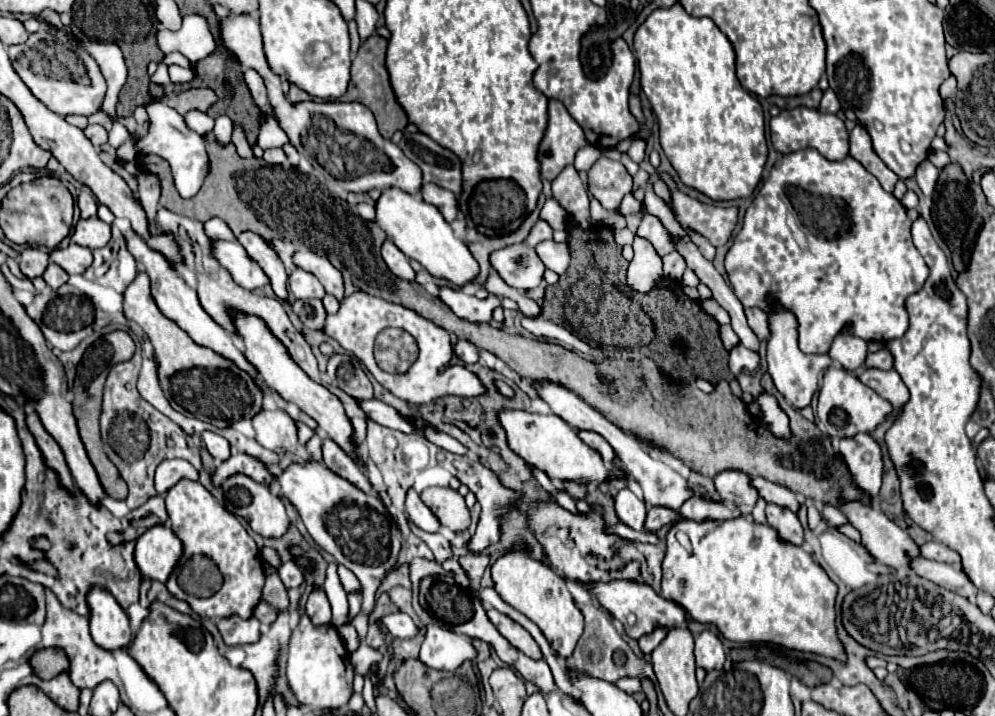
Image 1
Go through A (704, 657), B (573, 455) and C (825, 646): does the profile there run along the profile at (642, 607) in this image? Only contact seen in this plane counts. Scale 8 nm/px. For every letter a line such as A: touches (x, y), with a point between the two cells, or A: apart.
A: apart
B: apart
C: touches (676, 604)

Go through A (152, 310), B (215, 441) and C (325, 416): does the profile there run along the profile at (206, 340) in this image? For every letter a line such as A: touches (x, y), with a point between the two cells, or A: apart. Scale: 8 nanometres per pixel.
A: touches (183, 328)
B: apart
C: touches (248, 360)

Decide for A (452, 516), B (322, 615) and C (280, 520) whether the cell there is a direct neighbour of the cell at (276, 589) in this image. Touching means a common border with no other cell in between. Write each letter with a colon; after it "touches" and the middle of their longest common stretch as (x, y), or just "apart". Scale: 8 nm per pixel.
A: apart
B: apart
C: apart

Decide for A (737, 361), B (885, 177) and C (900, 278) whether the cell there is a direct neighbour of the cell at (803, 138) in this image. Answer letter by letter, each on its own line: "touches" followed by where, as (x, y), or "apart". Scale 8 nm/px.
A: apart
B: touches (849, 143)
C: touches (818, 152)

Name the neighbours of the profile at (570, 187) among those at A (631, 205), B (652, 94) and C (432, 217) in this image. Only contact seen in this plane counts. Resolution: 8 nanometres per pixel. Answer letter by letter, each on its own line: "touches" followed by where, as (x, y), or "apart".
A: apart
B: apart
C: apart

